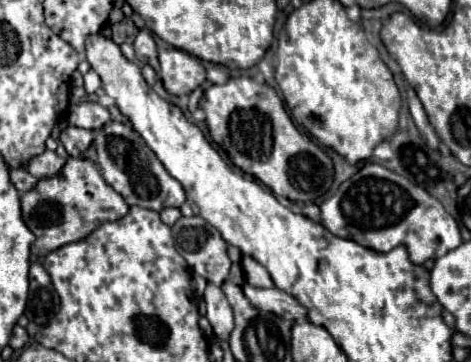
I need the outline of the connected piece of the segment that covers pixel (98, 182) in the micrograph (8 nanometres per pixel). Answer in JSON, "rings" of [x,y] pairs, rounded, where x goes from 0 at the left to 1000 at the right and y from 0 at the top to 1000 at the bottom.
{"rings":[[[144,434],[123,483],[81,494],[81,506],[42,539],[47,605],[55,627],[76,649],[64,693],[76,710],[102,704],[106,693],[183,660],[200,633],[225,610],[246,610],[272,588],[268,555],[217,500],[217,483],[200,445]]]}

